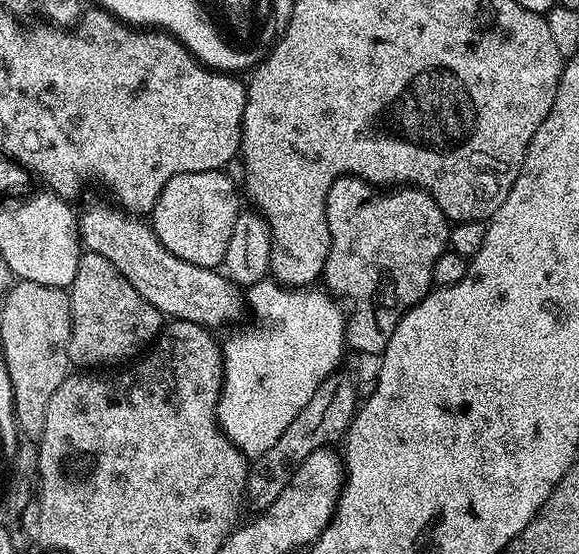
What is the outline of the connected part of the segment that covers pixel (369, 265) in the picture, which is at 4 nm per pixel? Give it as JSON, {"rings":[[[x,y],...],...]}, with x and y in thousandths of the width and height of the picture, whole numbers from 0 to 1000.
{"rings":[[[594,316],[587,323],[580,323],[577,334],[570,334],[570,348],[563,348],[563,377],[560,383],[563,384],[563,399],[570,413],[570,446],[556,491],[558,516],[585,542],[598,563],[594,603],[598,606],[599,625],[606,628],[606,632],[610,626],[615,634],[630,634],[632,639],[644,641],[644,644],[655,643],[667,630],[667,623],[674,616],[674,608],[680,601],[680,594],[687,587],[691,574],[694,574],[724,540],[731,540],[748,516],[746,495],[750,493],[750,471],[756,471],[756,464],[760,464],[767,453],[775,451],[777,446],[777,399],[763,384],[756,363],[750,363],[750,356],[743,356],[743,348],[736,348],[725,338],[691,334],[682,341],[658,341],[655,336],[622,323],[617,316]]]}

